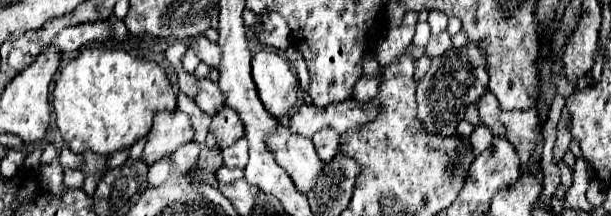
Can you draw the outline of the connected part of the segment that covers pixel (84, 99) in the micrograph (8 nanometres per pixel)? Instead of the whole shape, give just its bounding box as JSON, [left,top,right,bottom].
[53,47,177,155]

